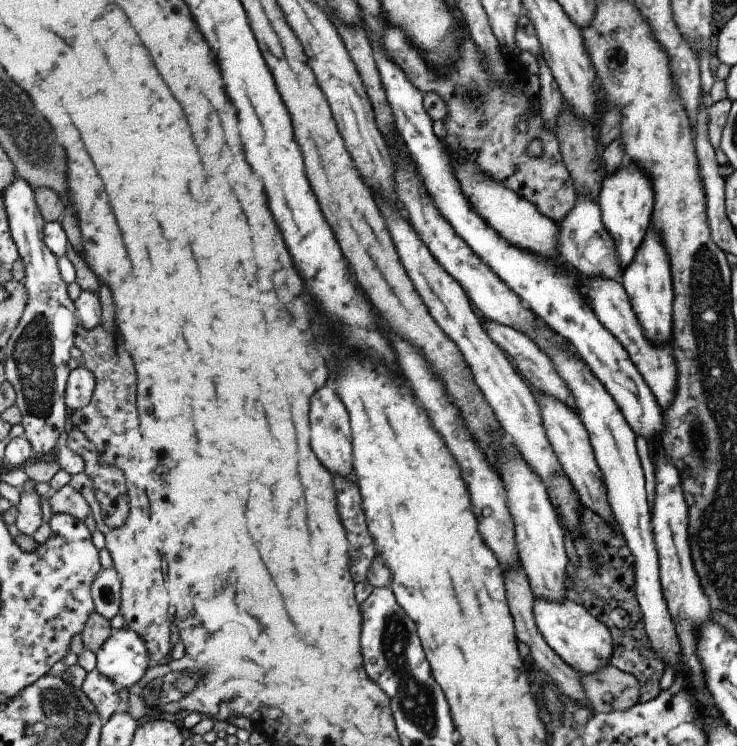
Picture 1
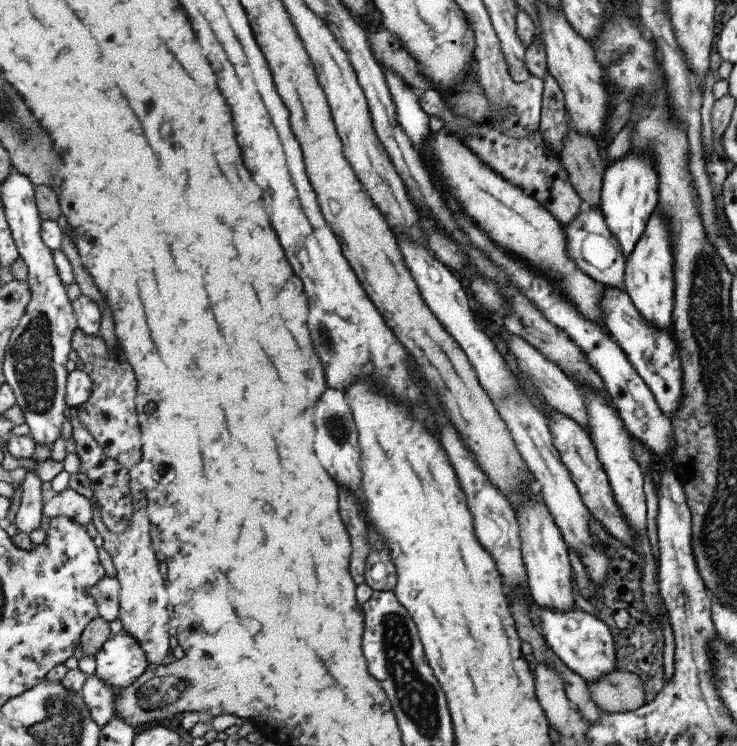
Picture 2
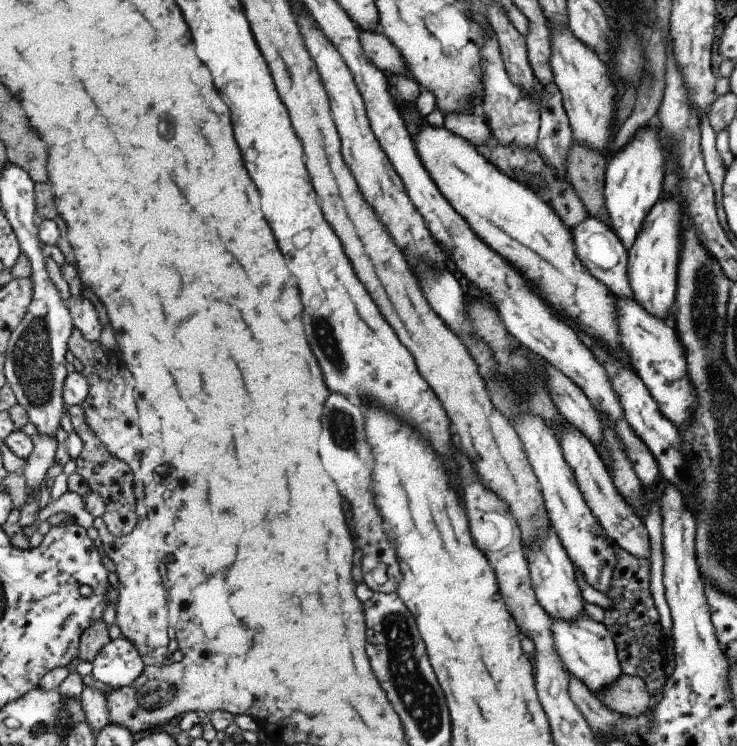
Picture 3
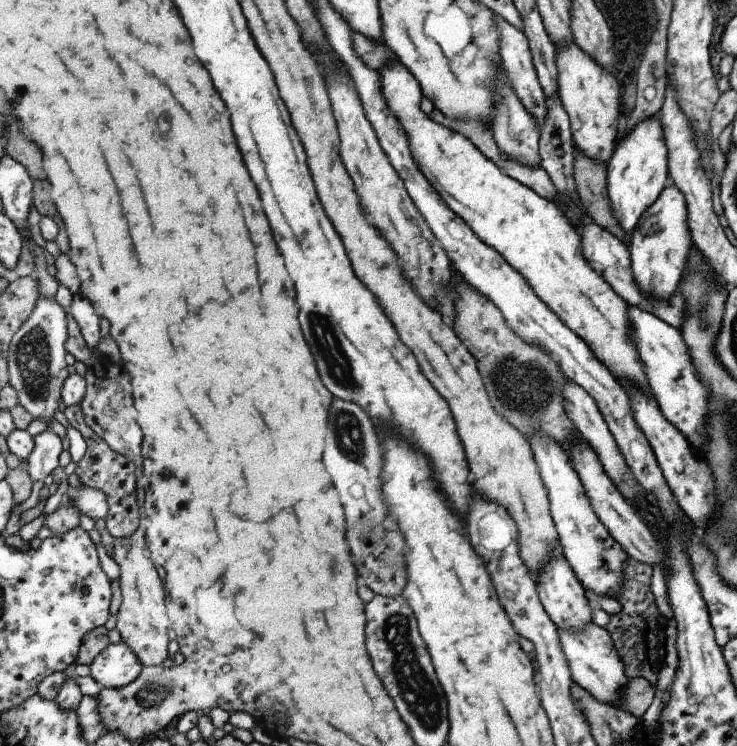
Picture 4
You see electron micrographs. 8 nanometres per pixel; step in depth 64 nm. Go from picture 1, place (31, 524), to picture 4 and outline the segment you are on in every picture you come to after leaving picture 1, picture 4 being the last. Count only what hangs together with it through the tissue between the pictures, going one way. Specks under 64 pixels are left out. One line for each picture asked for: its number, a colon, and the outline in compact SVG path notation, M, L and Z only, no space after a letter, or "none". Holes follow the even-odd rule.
2: M29 472L25 482L21 484L23 488L23 498L21 498L21 510L17 514L17 528L25 534L31 534L33 530L41 528L43 522L43 494L41 494L41 478L35 472Z
3: M45 434L33 436L33 442L35 442L35 452L29 456L27 466L23 468L27 488L29 488L29 498L27 498L25 506L21 508L21 516L19 516L19 524L23 530L39 524L39 520L37 520L37 516L41 512L41 508L39 508L39 488L41 486L39 484L45 482L45 474L57 464L57 448L59 448L57 438L45 436ZM35 492L37 492L37 498L31 496Z
4: M45 430L43 434L35 436L35 450L31 454L29 462L29 472L33 480L41 480L55 472L59 464L59 456L63 452L63 438L59 438L53 430Z

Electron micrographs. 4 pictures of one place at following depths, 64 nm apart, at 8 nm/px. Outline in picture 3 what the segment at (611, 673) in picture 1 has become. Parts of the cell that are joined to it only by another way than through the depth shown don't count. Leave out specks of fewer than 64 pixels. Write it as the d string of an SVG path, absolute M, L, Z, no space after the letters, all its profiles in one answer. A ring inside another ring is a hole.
M623 676L601 694L595 694L611 712L623 714L623 718L639 718L643 712L649 710L651 694L645 688L641 678Z

